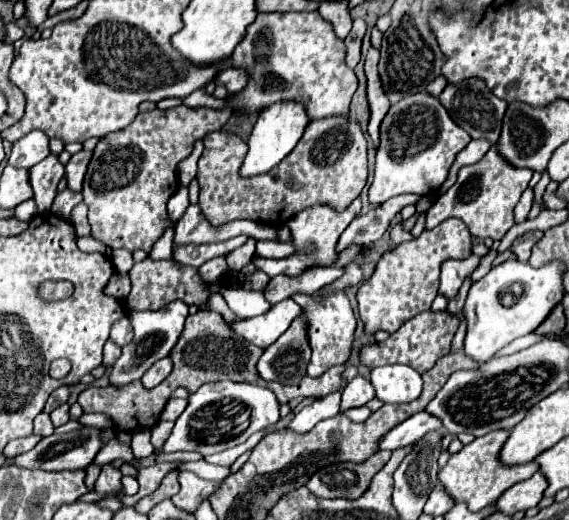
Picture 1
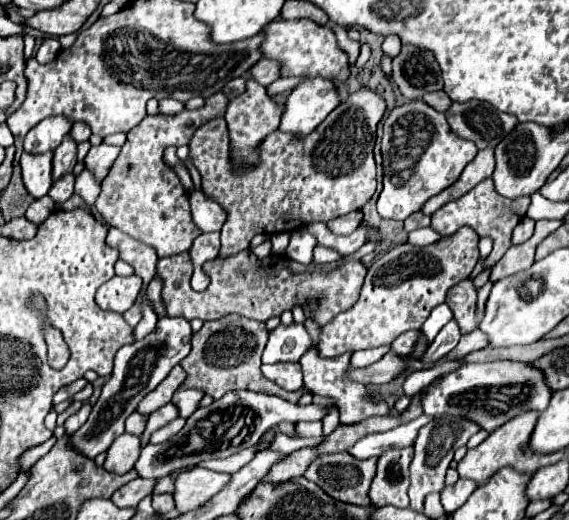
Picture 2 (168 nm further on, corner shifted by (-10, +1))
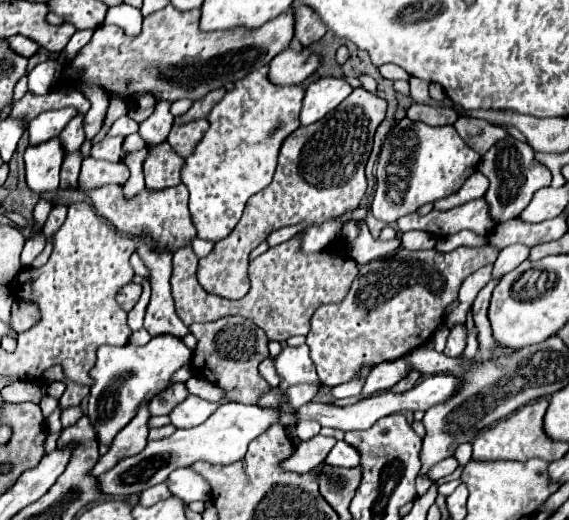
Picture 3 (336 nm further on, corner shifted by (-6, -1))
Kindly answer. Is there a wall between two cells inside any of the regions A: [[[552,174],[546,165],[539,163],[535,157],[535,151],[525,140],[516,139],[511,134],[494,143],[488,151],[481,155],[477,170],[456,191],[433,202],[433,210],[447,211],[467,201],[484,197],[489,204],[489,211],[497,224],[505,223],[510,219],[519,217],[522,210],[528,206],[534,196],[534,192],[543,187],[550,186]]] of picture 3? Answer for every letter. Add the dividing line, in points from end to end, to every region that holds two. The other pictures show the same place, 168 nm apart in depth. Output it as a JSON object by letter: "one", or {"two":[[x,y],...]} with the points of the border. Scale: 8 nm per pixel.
{"A":{"two":[[476,170],[479,170],[488,181],[484,196]]}}

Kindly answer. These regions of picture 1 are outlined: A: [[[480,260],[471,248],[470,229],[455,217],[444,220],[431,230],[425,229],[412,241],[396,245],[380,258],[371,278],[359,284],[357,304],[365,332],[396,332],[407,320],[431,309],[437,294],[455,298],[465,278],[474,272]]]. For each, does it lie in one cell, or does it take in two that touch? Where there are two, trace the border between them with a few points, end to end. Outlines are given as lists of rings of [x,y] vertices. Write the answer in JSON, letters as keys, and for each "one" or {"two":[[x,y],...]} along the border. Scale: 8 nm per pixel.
{"A":{"two":[[472,253],[464,258],[449,257],[440,266],[438,278],[439,292]]}}

